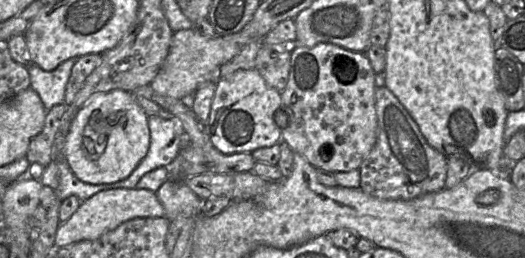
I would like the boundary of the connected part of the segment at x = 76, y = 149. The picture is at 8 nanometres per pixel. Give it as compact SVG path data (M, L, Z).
M112 90L93 95L72 120L63 155L82 182L99 185L127 178L145 157L150 145L148 116L132 92Z

